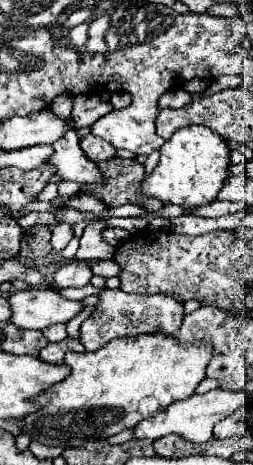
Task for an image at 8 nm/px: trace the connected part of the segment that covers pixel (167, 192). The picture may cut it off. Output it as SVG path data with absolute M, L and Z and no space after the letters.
M202 126L180 128L178 132L174 132L174 138L162 144L160 152L162 156L158 166L142 182L142 192L146 196L184 208L200 208L216 200L228 178L230 166L230 148L220 134Z

